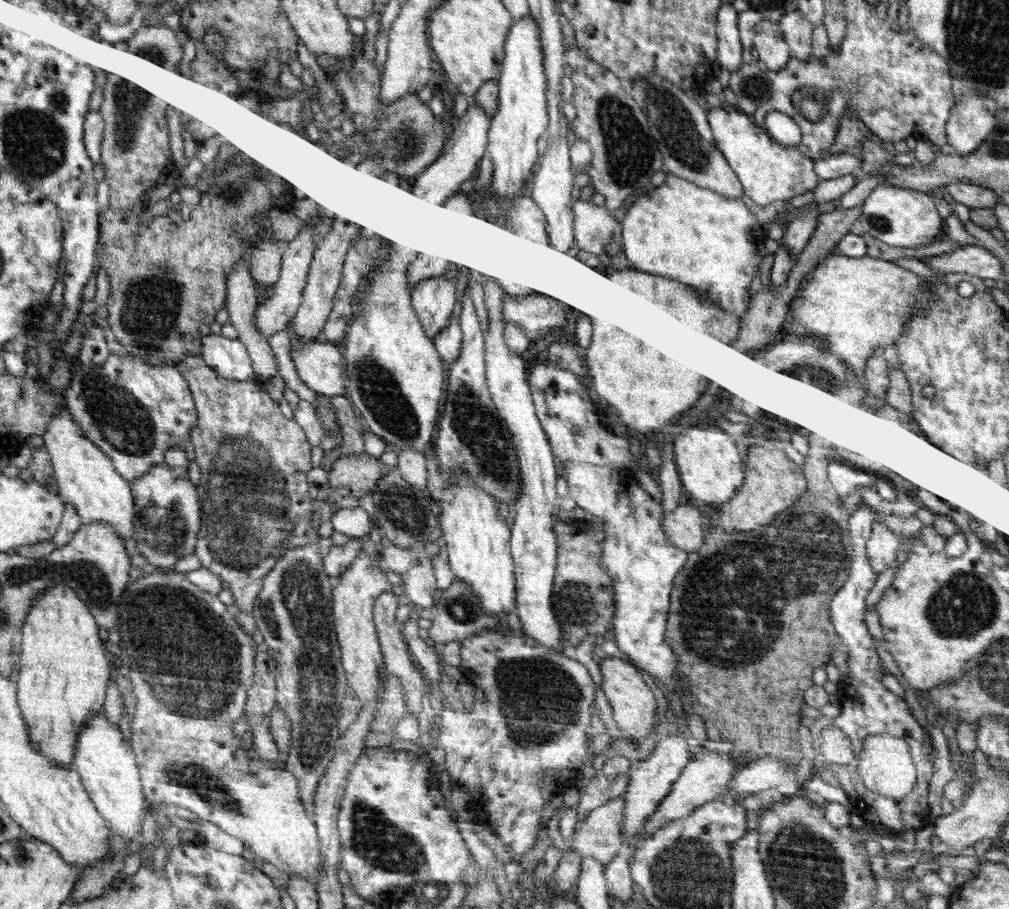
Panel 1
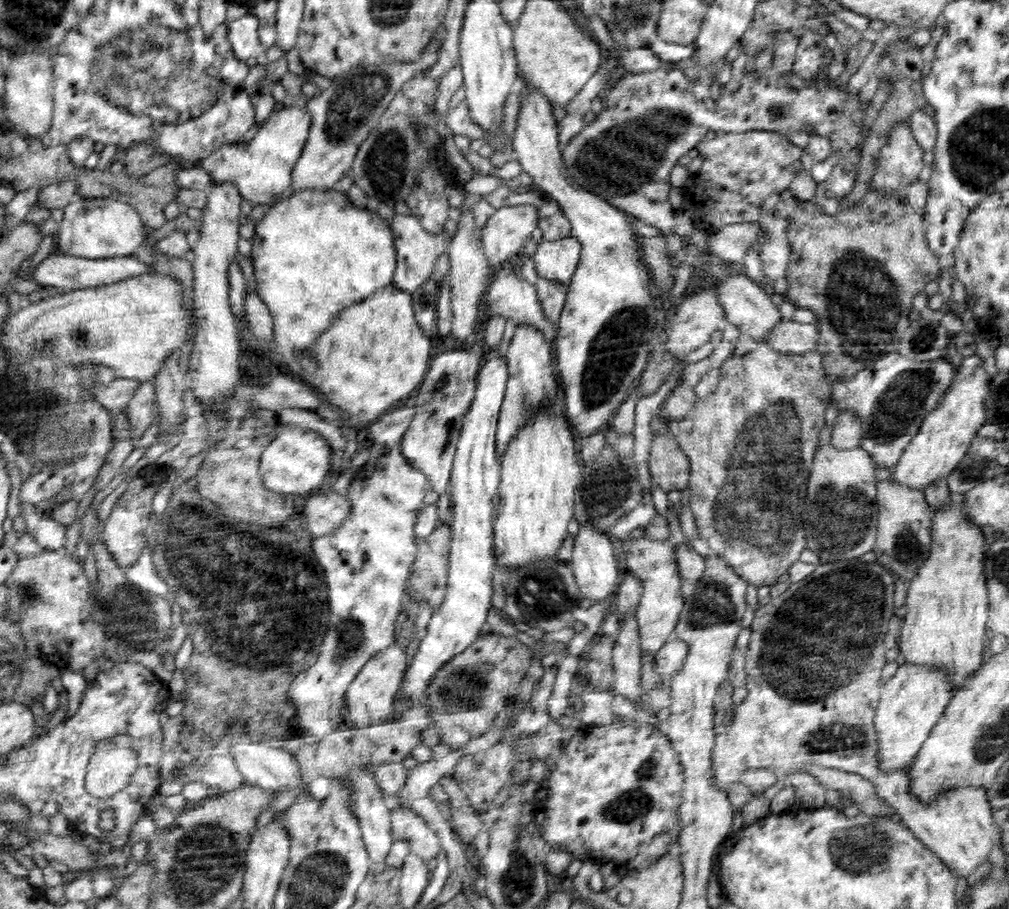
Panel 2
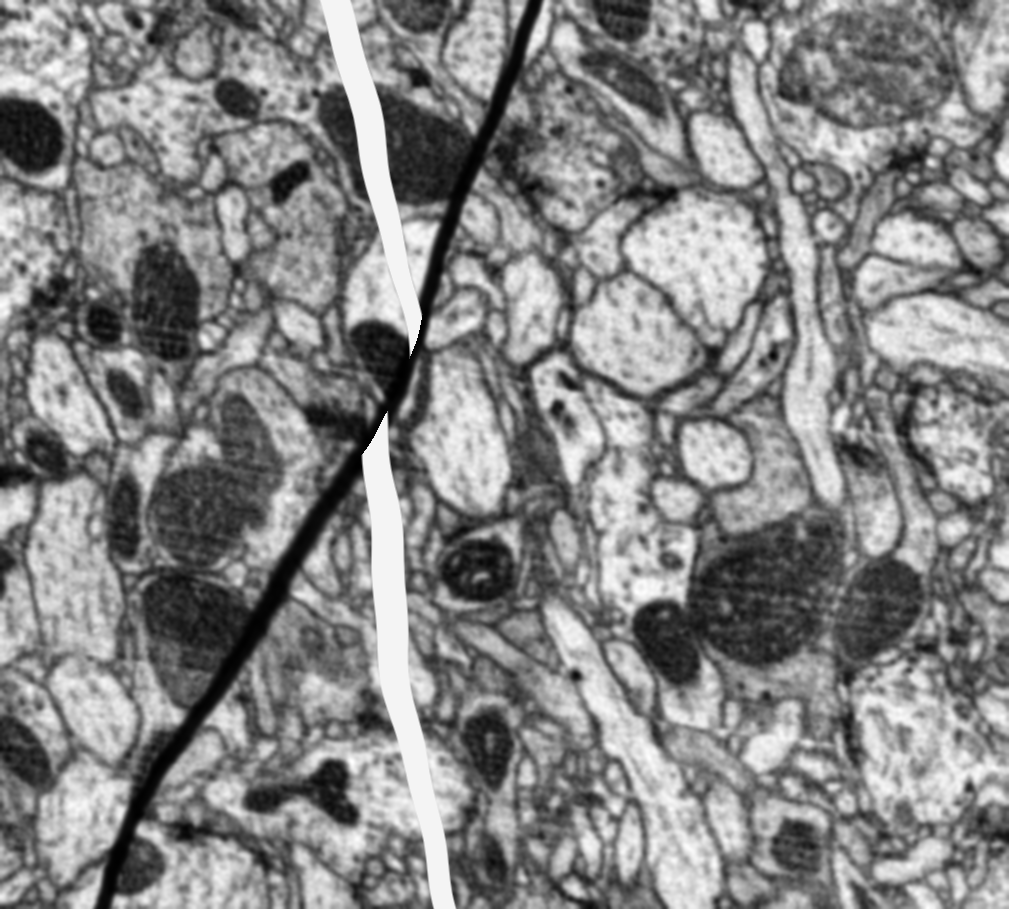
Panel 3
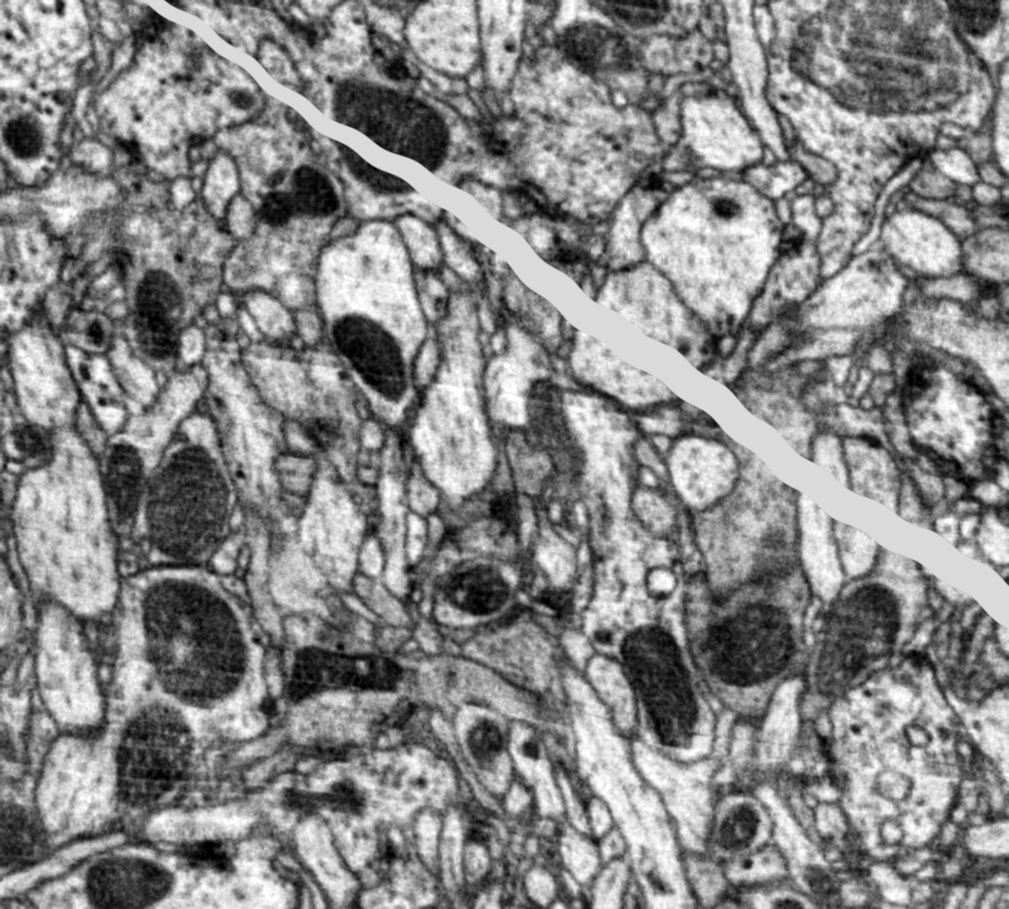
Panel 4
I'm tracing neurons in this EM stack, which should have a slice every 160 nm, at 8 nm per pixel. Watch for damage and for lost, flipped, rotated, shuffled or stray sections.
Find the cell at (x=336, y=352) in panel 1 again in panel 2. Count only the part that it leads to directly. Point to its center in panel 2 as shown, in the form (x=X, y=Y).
(x=697, y=318)

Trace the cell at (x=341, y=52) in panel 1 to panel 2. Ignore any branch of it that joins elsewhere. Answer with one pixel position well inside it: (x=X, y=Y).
(x=728, y=18)

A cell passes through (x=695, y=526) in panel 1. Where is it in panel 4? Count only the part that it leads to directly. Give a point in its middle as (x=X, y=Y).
(x=649, y=505)

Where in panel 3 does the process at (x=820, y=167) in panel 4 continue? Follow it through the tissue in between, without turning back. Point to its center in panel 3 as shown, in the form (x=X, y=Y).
(x=832, y=185)

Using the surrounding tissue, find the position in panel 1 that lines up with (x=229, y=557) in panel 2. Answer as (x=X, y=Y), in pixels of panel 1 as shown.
(x=770, y=567)

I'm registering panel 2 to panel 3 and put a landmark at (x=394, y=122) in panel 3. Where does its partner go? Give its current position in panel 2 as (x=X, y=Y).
(x=649, y=125)

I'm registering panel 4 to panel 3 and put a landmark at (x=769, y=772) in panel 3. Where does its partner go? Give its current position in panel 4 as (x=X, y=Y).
(x=749, y=795)

